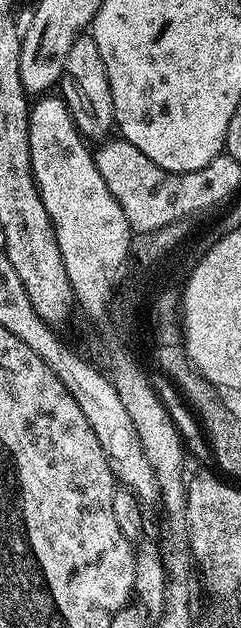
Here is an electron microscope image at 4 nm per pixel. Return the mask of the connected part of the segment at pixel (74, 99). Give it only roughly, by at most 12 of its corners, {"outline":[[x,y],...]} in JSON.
{"outline":[[91,34],[66,54],[58,92],[81,136],[100,142],[116,115]]}

